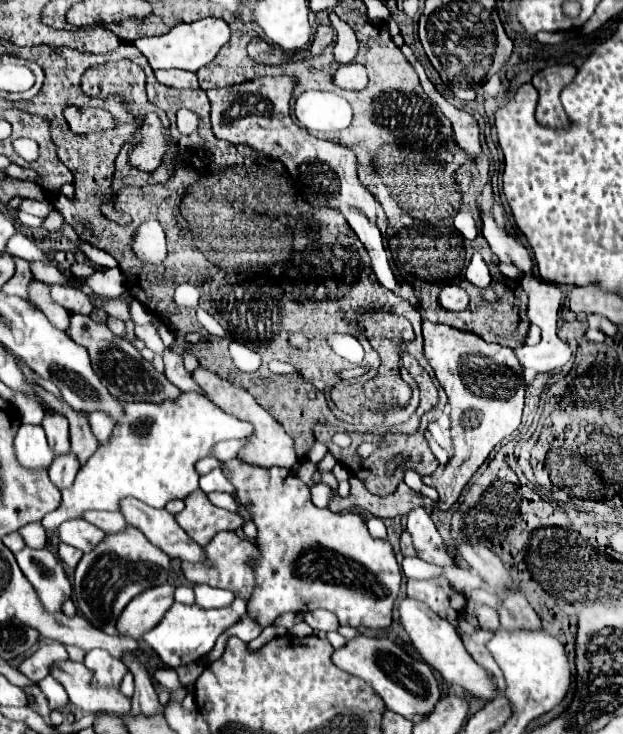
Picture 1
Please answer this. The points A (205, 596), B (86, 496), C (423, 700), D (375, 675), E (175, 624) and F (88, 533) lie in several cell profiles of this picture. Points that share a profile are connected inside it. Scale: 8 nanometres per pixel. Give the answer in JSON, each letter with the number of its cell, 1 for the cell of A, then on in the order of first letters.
{"A":1,"B":2,"C":3,"D":3,"E":4,"F":5}

